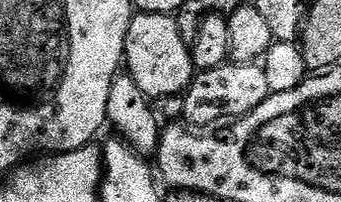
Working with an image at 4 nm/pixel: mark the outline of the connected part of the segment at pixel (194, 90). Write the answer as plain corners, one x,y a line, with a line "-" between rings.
227,63
215,69
203,69
195,76
190,88
184,94
186,99
184,117
191,126
214,125
217,121
226,120
229,122
231,119
247,117
270,95
268,75
261,64
235,65

